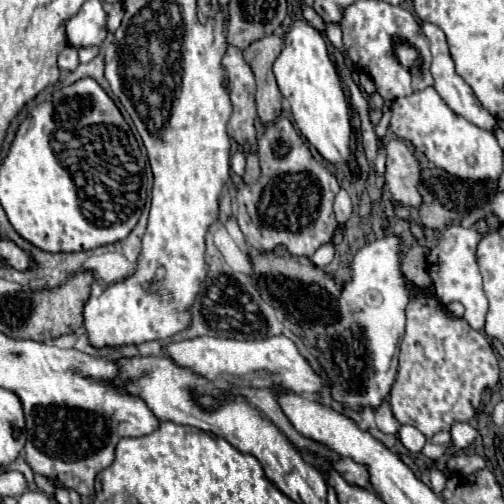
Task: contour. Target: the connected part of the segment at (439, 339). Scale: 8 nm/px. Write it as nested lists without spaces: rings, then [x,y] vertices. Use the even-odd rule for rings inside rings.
[[[414,288],[414,294],[406,306],[406,334],[400,344],[400,366],[396,382],[390,392],[390,408],[400,424],[418,428],[426,440],[442,430],[450,430],[456,422],[470,422],[480,406],[482,392],[498,384],[498,358],[482,332],[468,326],[464,318],[450,314],[444,304],[424,288]]]

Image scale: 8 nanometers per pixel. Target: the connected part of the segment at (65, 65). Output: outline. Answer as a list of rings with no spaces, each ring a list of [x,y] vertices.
[[[66,46],[60,56],[58,56],[58,68],[60,70],[74,70],[78,66],[78,54],[76,54],[76,48],[72,46]]]

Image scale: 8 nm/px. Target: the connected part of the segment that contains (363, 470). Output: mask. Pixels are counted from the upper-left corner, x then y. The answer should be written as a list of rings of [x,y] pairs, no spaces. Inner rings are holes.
[[[340,458],[334,468],[350,482],[350,484],[356,484],[356,486],[362,486],[362,488],[370,488],[368,484],[368,466],[366,464],[358,464],[354,462],[352,458]]]

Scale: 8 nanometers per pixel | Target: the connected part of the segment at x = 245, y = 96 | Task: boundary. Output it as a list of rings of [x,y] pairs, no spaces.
[[[230,46],[224,54],[222,60],[228,76],[228,90],[230,90],[230,100],[234,104],[234,114],[228,122],[228,134],[238,142],[256,142],[256,130],[254,130],[254,120],[256,120],[256,104],[254,104],[254,74],[250,66],[242,58],[242,50]]]

